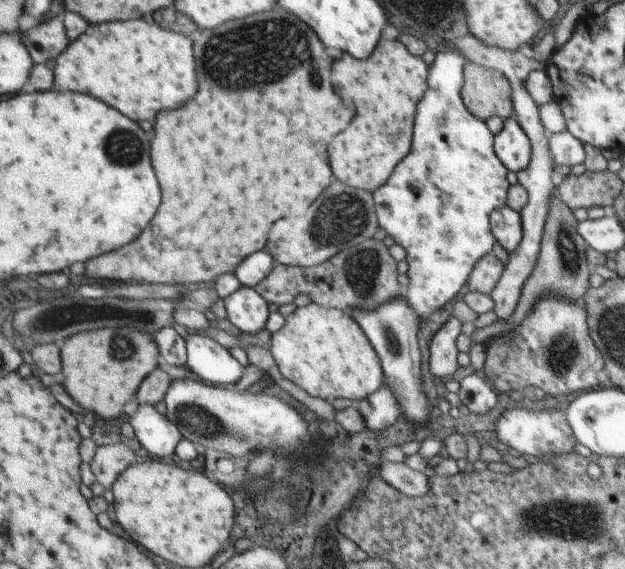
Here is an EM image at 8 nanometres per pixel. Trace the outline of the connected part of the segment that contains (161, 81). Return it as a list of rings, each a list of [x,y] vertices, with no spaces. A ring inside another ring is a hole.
[[[142,19],[89,25],[56,58],[53,89],[59,92],[80,91],[116,105],[120,113],[148,121],[160,109],[174,109],[196,95],[196,60],[194,37],[182,35],[146,23]]]

